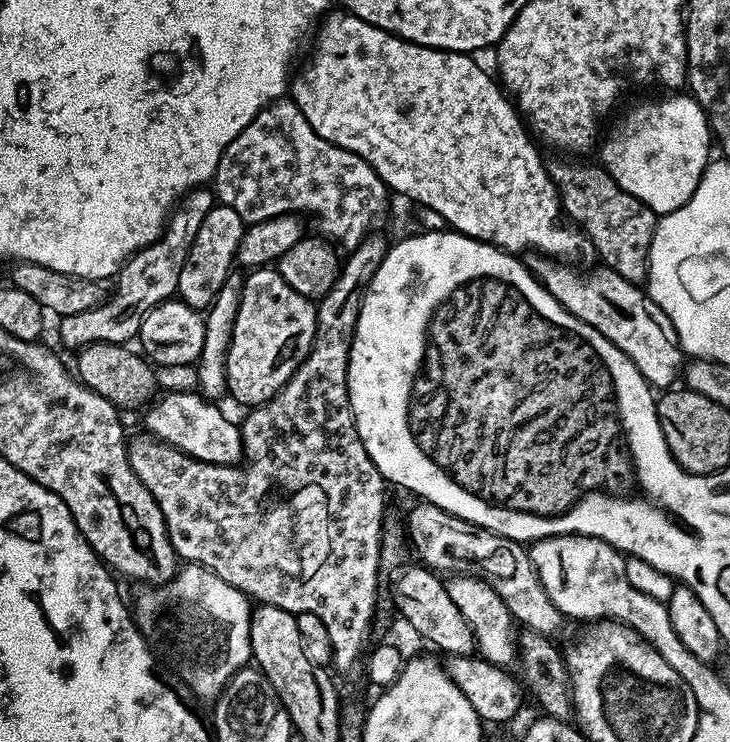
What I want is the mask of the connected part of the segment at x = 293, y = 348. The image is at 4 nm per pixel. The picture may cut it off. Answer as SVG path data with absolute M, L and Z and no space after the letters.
M265 266L249 271L244 276L244 289L240 295L238 314L232 331L232 341L228 347L226 374L228 375L228 392L240 404L255 406L264 404L274 394L278 394L290 382L298 366L310 354L314 334L316 333L316 304L308 300L298 290L286 286L275 267Z

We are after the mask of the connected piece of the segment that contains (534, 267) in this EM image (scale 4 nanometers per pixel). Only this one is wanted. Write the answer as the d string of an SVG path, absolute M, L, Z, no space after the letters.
M543 254L529 255L526 263L528 271L565 310L594 326L598 334L605 336L614 346L618 346L618 350L622 350L622 354L631 358L644 381L653 389L671 389L681 379L686 353L680 347L674 326L661 323L650 307L647 295L641 289L639 292L633 281L622 278L622 274L613 272L607 266L599 266L593 272L575 272L571 263L557 262Z

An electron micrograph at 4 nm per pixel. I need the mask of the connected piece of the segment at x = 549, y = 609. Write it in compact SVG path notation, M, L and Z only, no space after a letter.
M420 502L417 505L417 508L408 516L408 534L406 533L406 536L410 541L411 551L413 553L416 551L420 555L419 563L423 567L431 568L437 574L456 573L479 576L496 591L498 598L502 598L502 602L510 610L512 619L517 625L530 631L540 632L547 637L551 637L552 632L559 630L560 623L562 623L561 614L554 606L554 602L550 602L550 598L530 562L528 548L521 541L499 536L497 532L487 532L485 528L479 528L476 524L466 522L457 516L451 516L450 513L444 512L433 504Z

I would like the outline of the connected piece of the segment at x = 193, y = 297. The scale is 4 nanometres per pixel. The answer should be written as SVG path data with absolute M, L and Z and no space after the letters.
M217 203L202 218L202 226L198 229L198 238L188 251L186 262L182 266L182 274L178 274L178 296L185 304L197 310L207 309L218 290L226 282L226 278L233 271L236 261L238 242L242 242L246 222L230 206Z

